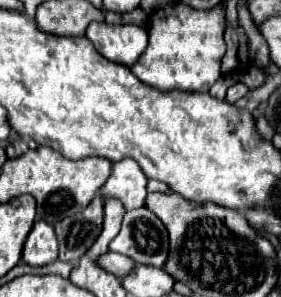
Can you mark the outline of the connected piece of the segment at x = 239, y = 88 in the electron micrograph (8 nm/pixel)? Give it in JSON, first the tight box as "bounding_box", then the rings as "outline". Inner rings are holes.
{"bounding_box":[227,82,249,104],"outline":[[[237,82],[237,84],[233,84],[229,90],[227,90],[227,102],[231,102],[231,104],[235,104],[239,98],[243,98],[245,94],[249,92],[249,88],[243,84],[243,82]]]}

